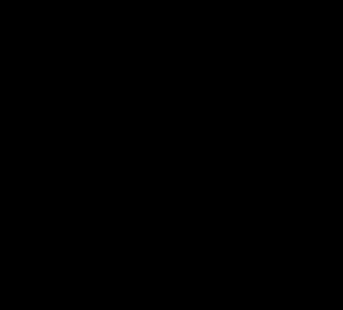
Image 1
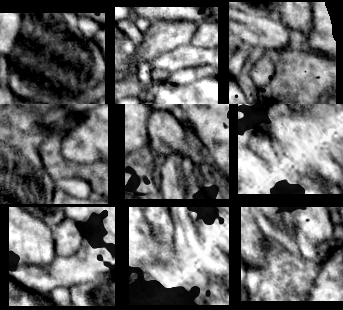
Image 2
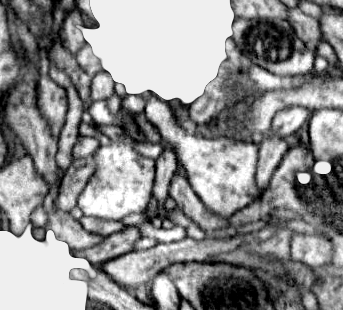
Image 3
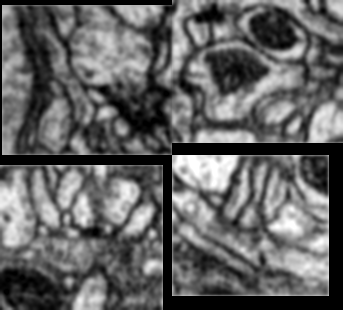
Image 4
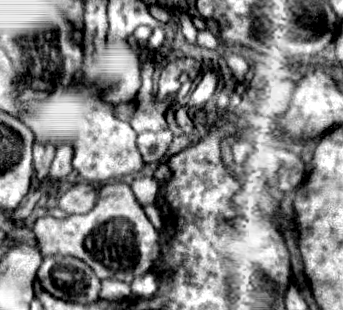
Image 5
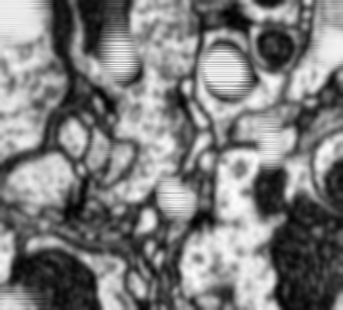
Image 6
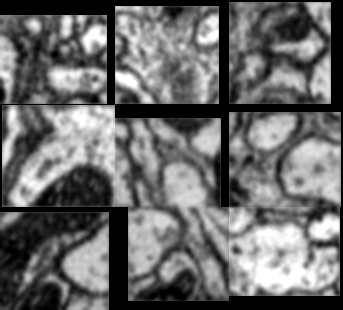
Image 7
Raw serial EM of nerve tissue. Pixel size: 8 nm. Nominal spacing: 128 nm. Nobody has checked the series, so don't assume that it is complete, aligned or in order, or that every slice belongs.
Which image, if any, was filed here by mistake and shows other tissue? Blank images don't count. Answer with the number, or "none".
7

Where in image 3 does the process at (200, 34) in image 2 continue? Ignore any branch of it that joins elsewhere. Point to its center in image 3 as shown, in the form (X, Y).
(121, 243)

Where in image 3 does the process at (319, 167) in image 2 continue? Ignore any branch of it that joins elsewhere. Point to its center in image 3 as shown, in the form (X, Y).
(53, 100)

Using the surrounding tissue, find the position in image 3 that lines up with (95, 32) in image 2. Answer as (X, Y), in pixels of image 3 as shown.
(182, 308)

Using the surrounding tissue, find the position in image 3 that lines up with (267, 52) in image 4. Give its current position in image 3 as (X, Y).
(267, 64)

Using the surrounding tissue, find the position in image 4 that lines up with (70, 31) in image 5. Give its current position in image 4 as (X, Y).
(252, 280)

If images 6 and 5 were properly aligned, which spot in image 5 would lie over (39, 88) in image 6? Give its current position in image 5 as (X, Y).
(308, 206)

